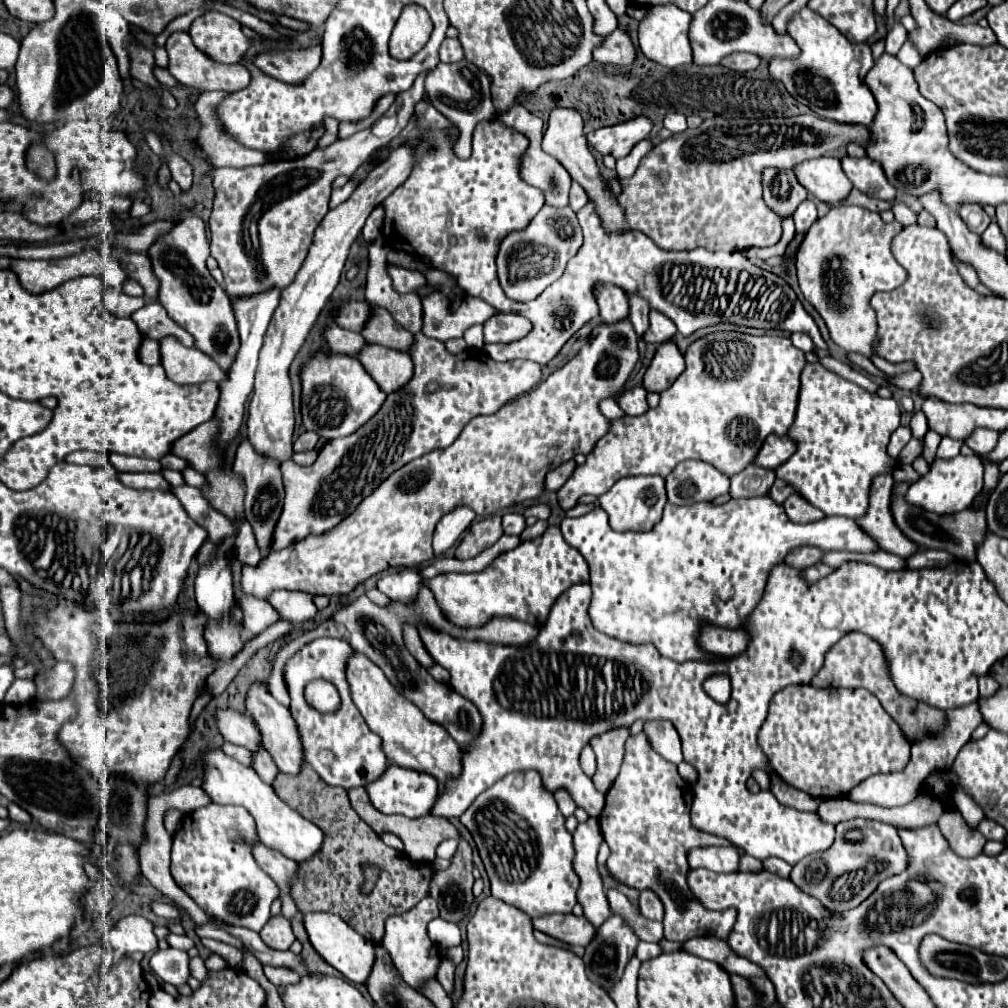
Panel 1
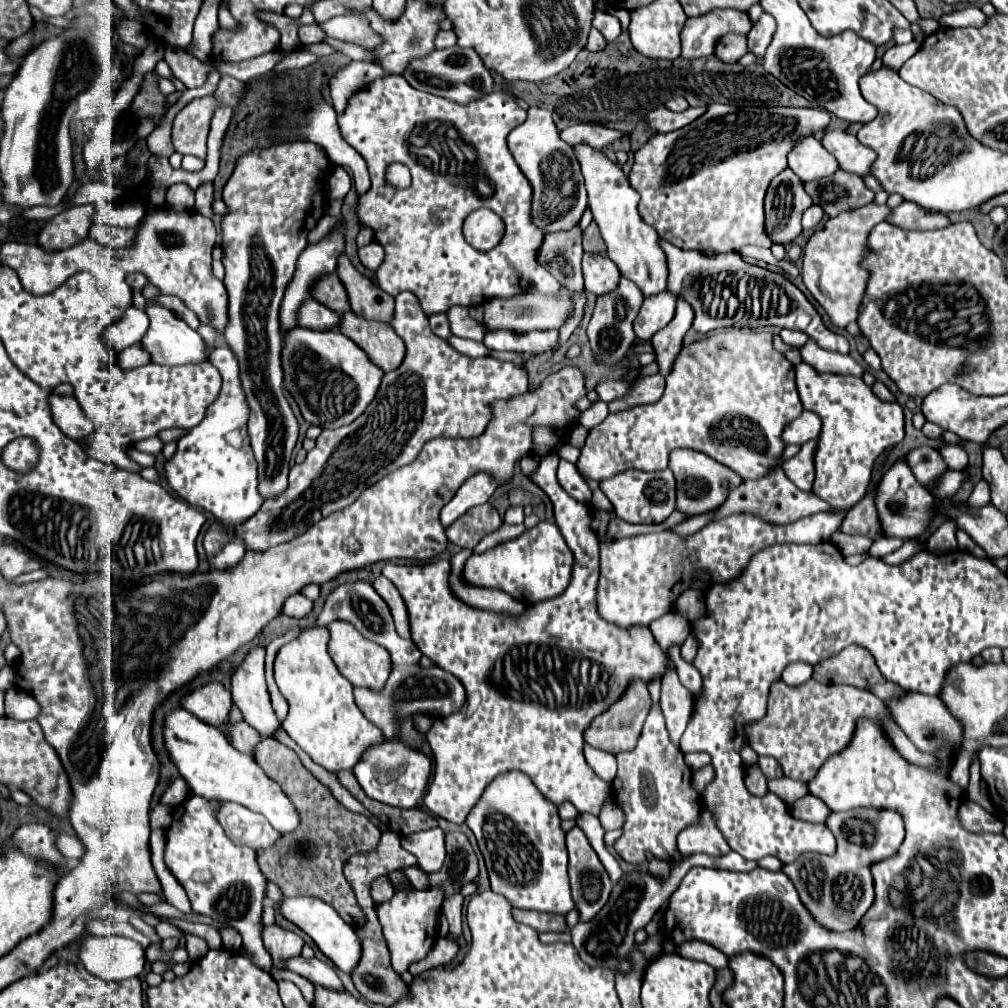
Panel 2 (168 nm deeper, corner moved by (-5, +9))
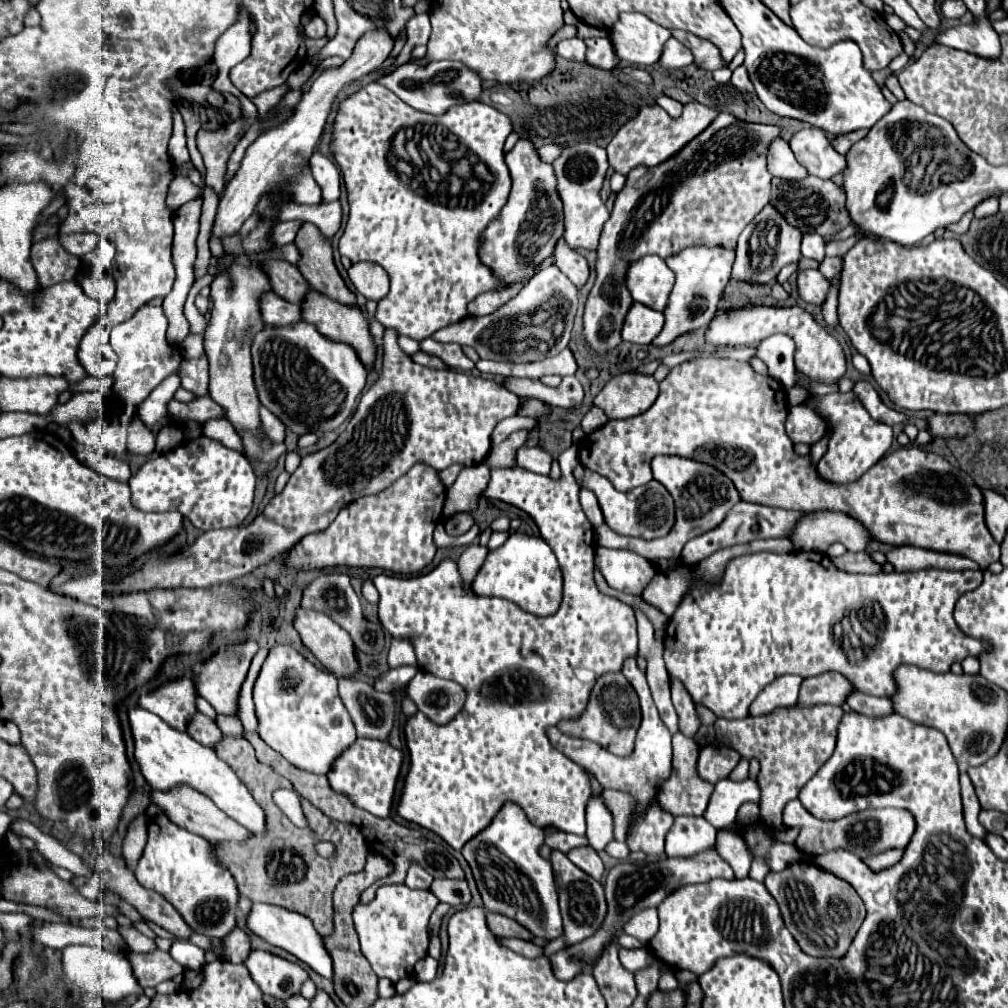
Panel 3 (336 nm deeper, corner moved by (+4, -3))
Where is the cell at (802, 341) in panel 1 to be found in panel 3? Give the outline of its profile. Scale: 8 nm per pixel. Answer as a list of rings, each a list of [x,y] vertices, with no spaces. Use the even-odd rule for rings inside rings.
[[[775,334],[759,342],[755,356],[767,364],[769,376],[781,382],[785,389],[789,389],[796,384],[793,352],[793,340],[785,334]]]

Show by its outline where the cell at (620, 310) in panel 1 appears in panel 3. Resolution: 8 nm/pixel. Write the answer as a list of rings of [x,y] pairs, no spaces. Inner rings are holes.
[[[563,238],[559,240],[559,244],[555,246],[553,250],[553,264],[577,286],[581,288],[587,278],[589,278],[589,266],[587,266],[587,260],[577,254],[573,248],[569,248]]]

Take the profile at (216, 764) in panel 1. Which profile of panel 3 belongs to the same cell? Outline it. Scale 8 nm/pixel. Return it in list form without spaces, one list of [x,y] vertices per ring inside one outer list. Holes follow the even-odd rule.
[[[141,706],[129,708],[129,726],[135,742],[135,760],[141,768],[143,778],[153,790],[169,790],[177,784],[187,784],[197,788],[197,792],[209,796],[219,810],[223,810],[229,818],[237,820],[253,834],[261,834],[265,830],[265,812],[253,800],[247,786],[237,778],[237,774],[217,758],[213,748],[207,748],[195,742],[187,732],[179,732],[167,726],[159,716],[145,712]]]

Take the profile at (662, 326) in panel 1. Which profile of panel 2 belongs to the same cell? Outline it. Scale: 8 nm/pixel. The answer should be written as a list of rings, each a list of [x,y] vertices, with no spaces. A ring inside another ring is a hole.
[[[660,292],[644,300],[638,318],[634,320],[634,330],[640,340],[650,340],[658,330],[662,330],[674,318],[676,298],[670,292]]]

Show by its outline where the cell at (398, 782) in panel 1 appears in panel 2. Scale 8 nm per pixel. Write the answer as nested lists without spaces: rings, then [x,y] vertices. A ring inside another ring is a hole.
[[[386,740],[384,744],[372,746],[362,756],[362,760],[354,766],[354,776],[358,778],[360,786],[370,798],[398,808],[420,806],[420,800],[426,794],[430,774],[432,774],[432,762],[426,754],[422,754],[420,750],[412,750],[402,742],[390,742],[390,740]]]

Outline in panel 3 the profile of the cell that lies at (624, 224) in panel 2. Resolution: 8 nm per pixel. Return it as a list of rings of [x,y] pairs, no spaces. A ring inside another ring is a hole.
[[[647,256],[629,266],[627,288],[633,300],[653,308],[665,310],[669,302],[669,292],[673,290],[673,272],[659,256]]]

